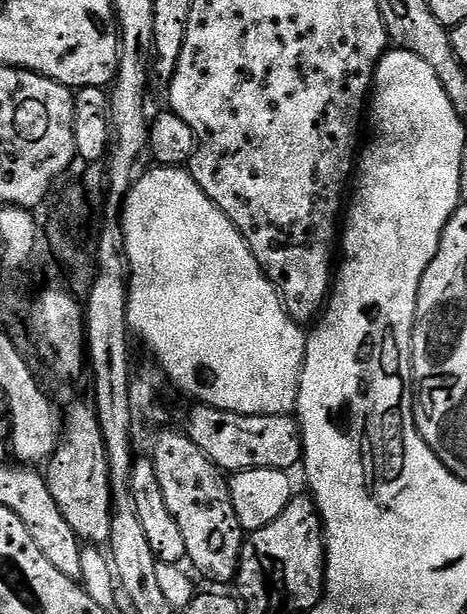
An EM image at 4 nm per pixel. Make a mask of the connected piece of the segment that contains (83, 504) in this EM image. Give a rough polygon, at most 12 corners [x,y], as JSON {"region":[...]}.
{"region":[[90,400],[62,414],[47,486],[80,542],[110,542],[111,472]]}

